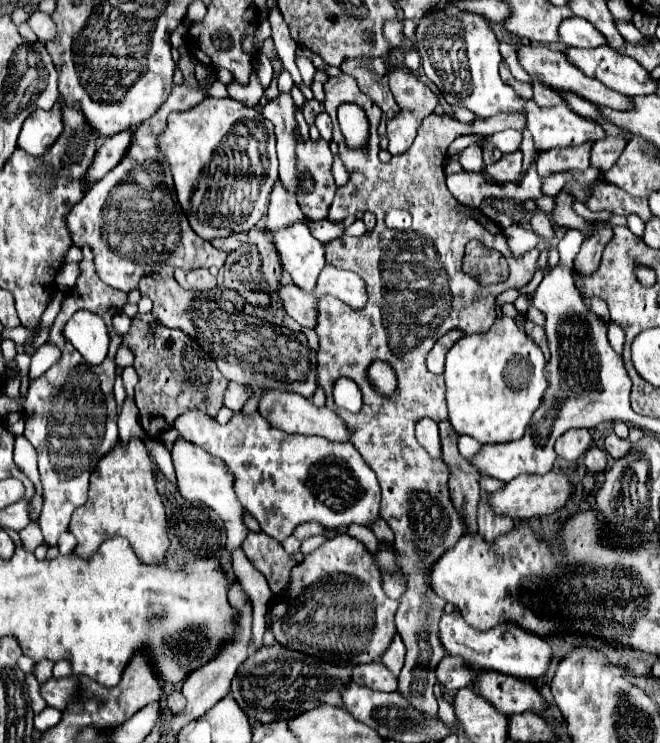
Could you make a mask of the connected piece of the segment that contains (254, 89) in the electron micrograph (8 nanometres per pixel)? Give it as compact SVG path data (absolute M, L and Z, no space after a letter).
M253 74L251 84L247 84L247 86L241 86L239 82L233 80L231 84L227 84L227 92L229 92L231 98L235 98L235 100L247 104L247 106L257 106L257 102L259 102L261 96L263 96L263 88L261 88L261 84L259 84L257 74Z

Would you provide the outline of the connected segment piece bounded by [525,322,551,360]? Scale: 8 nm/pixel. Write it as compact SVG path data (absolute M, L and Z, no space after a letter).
M525 322L525 332L537 342L537 344L541 344L541 348L543 348L543 354L545 354L545 358L549 360L549 344L547 344L547 334L545 334L545 328L543 326L537 326L537 324L533 324L533 322Z

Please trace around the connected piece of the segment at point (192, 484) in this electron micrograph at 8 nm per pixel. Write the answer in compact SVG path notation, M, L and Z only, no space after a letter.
M177 438L171 450L171 458L173 458L173 466L175 466L175 476L177 476L177 488L181 492L181 496L185 500L191 502L203 502L209 508L213 508L225 522L227 528L227 541L225 549L227 557L220 560L220 565L225 572L232 569L232 561L230 558L231 550L241 548L247 532L245 532L245 524L241 522L241 514L243 514L243 506L239 504L233 488L231 488L231 474L227 472L227 466L223 464L223 460L203 452L199 446L187 442L185 438Z

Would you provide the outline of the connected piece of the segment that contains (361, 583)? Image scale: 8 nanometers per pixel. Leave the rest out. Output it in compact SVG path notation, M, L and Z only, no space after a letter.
M341 534L333 540L327 540L315 552L305 556L299 566L293 568L287 590L269 606L269 628L283 648L299 650L307 656L327 660L329 664L349 670L355 664L377 662L383 656L397 634L395 612L397 602L385 594L381 574L375 570L375 564L371 564L371 556L365 552L365 546L359 540Z

